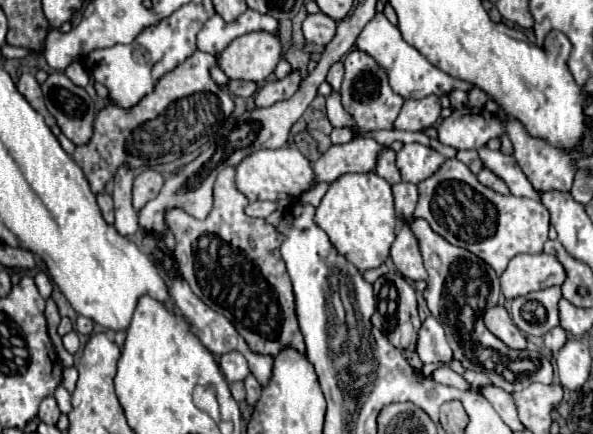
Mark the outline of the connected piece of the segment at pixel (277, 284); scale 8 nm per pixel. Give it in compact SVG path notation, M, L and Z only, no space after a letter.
M227 166L225 170L219 172L213 194L215 194L213 210L205 220L195 220L181 208L173 208L167 212L167 224L175 236L175 260L179 262L181 276L211 310L223 314L235 326L235 330L243 336L251 352L277 356L285 348L295 348L297 352L305 354L303 336L299 332L295 316L295 298L291 280L279 252L279 244L285 240L285 236L279 234L279 230L267 224L263 218L247 218L245 206L249 204L249 200L235 186L235 168Z

